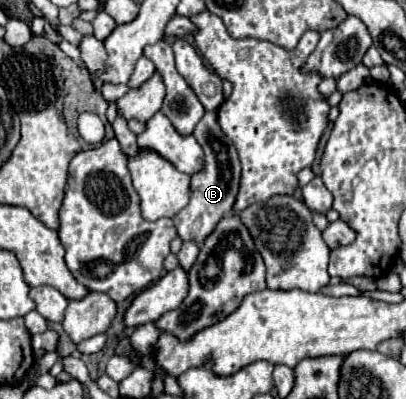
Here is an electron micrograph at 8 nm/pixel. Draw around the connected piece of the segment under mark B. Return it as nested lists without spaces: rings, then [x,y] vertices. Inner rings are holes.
[[[207,111],[201,117],[193,135],[205,151],[205,163],[203,163],[203,171],[191,177],[191,201],[187,203],[187,207],[183,211],[179,211],[173,217],[173,223],[175,223],[177,233],[183,241],[191,239],[191,241],[197,241],[199,245],[203,245],[207,235],[211,235],[211,231],[217,227],[219,219],[223,219],[225,215],[229,215],[233,211],[235,195],[239,193],[241,163],[239,163],[239,155],[235,151],[235,145],[221,131],[215,111]]]

